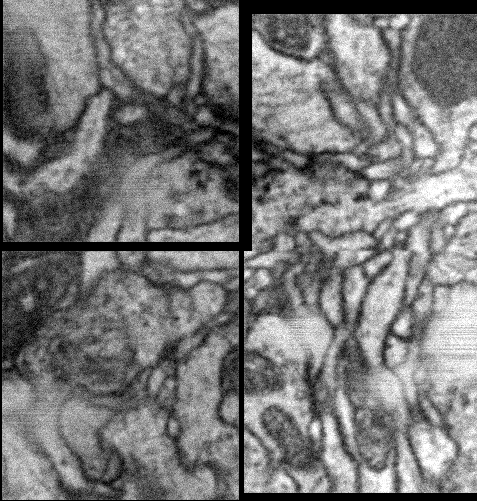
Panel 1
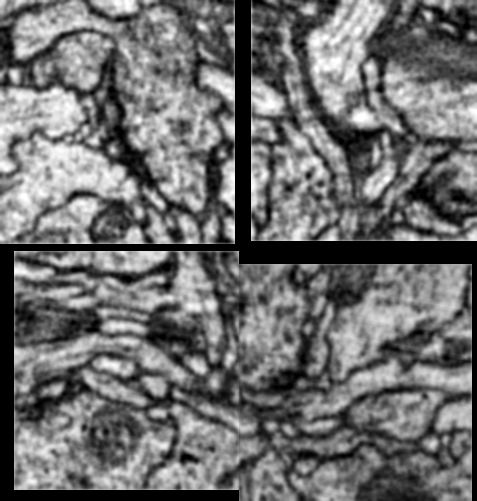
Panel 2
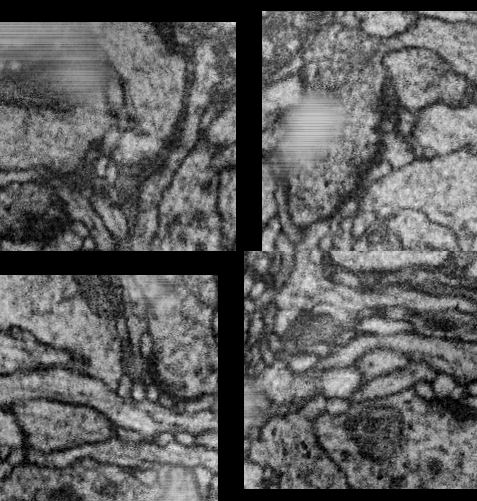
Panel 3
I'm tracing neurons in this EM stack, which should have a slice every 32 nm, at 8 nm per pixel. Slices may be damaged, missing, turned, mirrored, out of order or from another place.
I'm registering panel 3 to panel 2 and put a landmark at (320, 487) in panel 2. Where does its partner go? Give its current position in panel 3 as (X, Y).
(130, 498)

